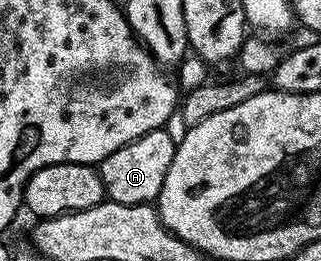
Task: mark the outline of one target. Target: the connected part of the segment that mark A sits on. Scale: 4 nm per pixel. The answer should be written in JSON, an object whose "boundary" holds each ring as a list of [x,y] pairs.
{"boundary":[[[162,129],[143,133],[143,137],[123,145],[123,149],[115,149],[111,157],[107,157],[99,164],[108,202],[135,205],[136,203],[152,204],[157,200],[163,189],[163,181],[167,178],[167,169],[171,169],[171,161],[175,161],[177,144],[175,135],[173,139],[169,129]]]}

